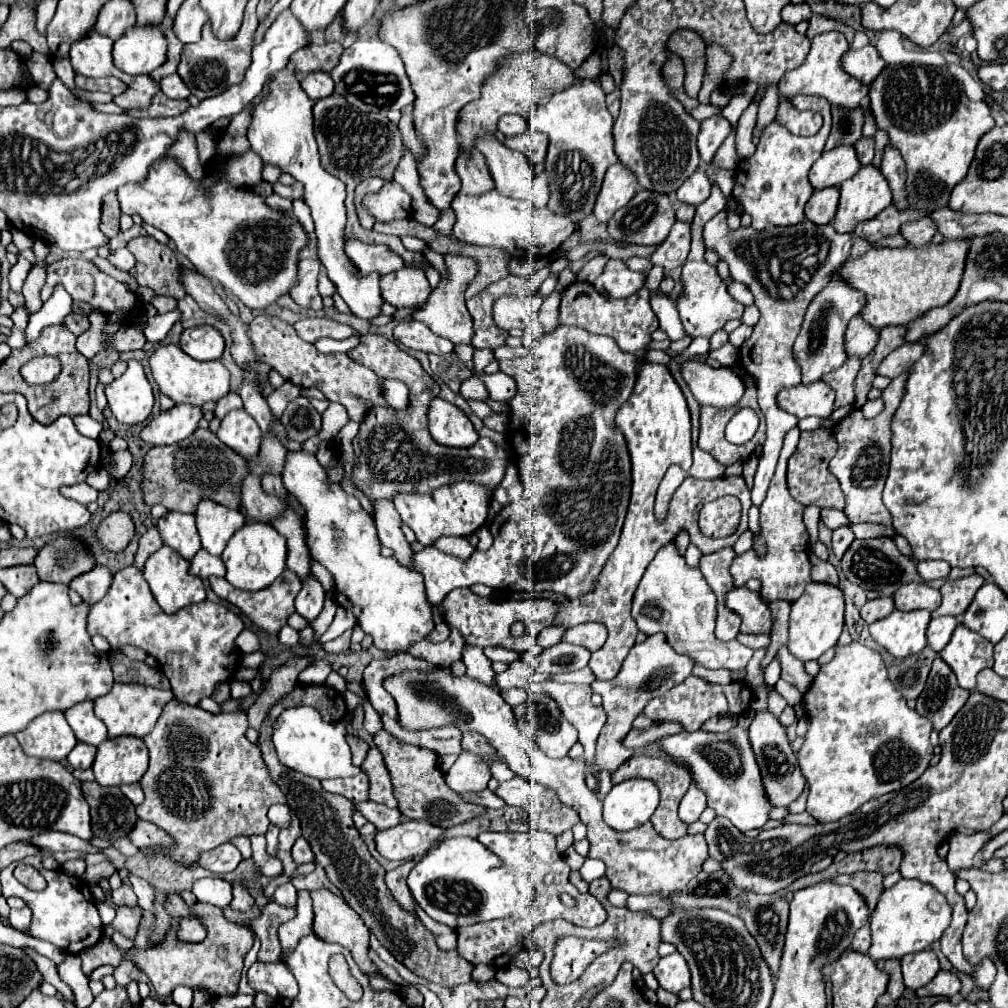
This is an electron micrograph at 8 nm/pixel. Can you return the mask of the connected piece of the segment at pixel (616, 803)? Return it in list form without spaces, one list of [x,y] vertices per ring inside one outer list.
[[[629,778],[603,798],[603,820],[613,830],[633,830],[645,824],[659,806],[659,788],[645,778]]]

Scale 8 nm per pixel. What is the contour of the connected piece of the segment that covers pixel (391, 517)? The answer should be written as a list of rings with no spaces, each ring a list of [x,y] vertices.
[[[379,500],[375,502],[377,514],[375,514],[375,526],[379,532],[379,542],[381,546],[391,548],[395,554],[393,558],[409,570],[413,568],[413,550],[409,546],[409,542],[405,540],[403,532],[401,532],[401,518],[397,516],[397,510],[393,508],[393,502],[389,500]]]

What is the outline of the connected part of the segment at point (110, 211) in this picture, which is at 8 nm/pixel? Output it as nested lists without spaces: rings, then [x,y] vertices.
[[[109,192],[109,196],[105,194],[101,204],[101,232],[107,238],[113,238],[119,234],[119,214],[121,214],[121,208],[115,192]]]

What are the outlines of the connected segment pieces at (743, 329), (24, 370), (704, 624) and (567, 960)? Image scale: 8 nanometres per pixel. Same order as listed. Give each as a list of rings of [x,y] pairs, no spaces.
[[[741,324],[737,330],[733,330],[731,334],[729,334],[729,342],[735,346],[735,348],[739,348],[749,336],[751,336],[751,326],[745,326],[745,324]]]
[[[39,356],[31,358],[27,364],[21,366],[21,376],[27,384],[47,384],[53,382],[61,372],[59,358],[55,356]]]
[[[669,542],[643,574],[637,594],[633,598],[631,610],[637,628],[645,634],[663,632],[665,640],[677,654],[687,654],[695,664],[711,670],[739,670],[745,668],[749,658],[753,656],[751,648],[745,648],[739,642],[719,642],[713,634],[715,618],[717,618],[717,598],[701,572],[697,568],[689,568],[685,558],[679,556],[673,542]]]
[[[563,936],[555,942],[555,956],[551,962],[551,978],[557,984],[569,984],[581,976],[587,964],[597,956],[617,946],[615,941],[585,940],[575,936]]]

